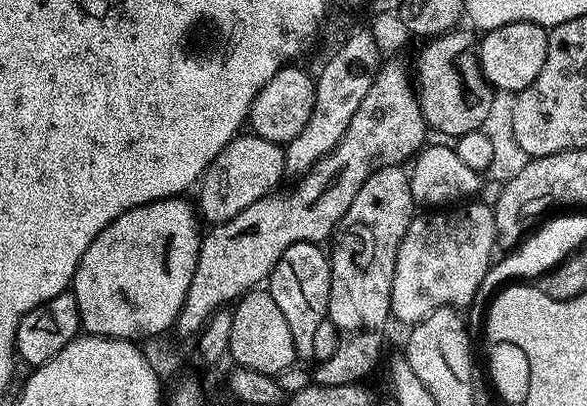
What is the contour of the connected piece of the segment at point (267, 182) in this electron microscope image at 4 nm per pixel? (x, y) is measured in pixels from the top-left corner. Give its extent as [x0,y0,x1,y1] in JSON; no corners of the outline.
[198,135,285,226]

